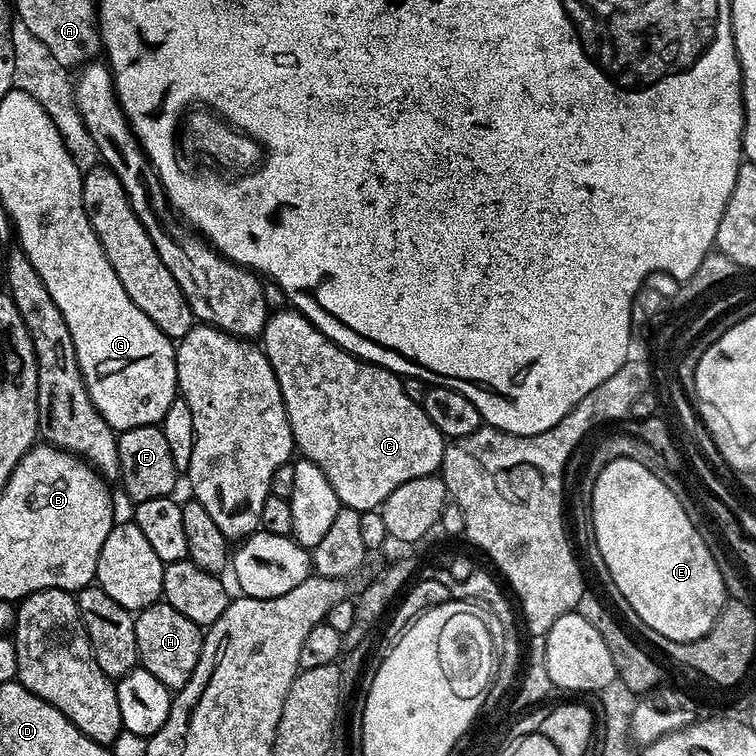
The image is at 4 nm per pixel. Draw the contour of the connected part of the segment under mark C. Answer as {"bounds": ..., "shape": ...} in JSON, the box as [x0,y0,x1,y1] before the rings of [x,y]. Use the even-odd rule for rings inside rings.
{"bounds":[262,306,445,513],"shape":[[[285,306],[264,323],[262,347],[282,390],[295,451],[326,474],[341,505],[358,513],[379,509],[402,482],[439,473],[445,436],[426,418],[417,401],[406,398],[402,379],[377,364],[351,356],[319,332],[301,312]]]}

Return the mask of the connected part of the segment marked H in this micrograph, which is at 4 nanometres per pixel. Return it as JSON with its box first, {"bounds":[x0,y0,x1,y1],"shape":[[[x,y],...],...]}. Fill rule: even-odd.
{"bounds":[135,602,204,690],"shape":[[[157,602],[148,608],[141,608],[135,613],[136,649],[140,655],[139,667],[150,670],[162,686],[169,690],[178,690],[190,682],[190,674],[194,674],[194,666],[198,666],[198,658],[202,654],[204,632],[201,625],[190,622],[186,614],[178,614],[174,606],[166,602]]]}

